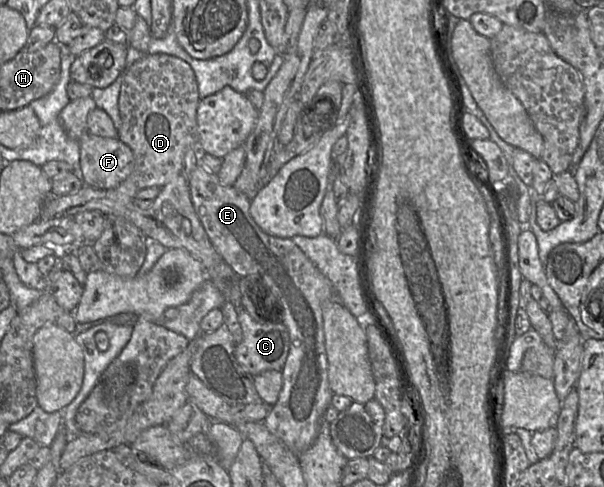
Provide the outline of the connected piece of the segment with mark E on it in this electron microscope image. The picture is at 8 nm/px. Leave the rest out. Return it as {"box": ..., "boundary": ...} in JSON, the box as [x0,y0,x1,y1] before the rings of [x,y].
{"box":[188,163,338,455],"boundary":[[[199,163],[188,179],[188,187],[194,210],[211,243],[224,261],[240,277],[259,277],[258,281],[273,295],[283,309],[282,323],[286,326],[290,337],[289,353],[282,369],[283,385],[278,400],[262,422],[289,450],[299,455],[306,451],[317,438],[324,414],[331,405],[334,394],[328,381],[322,303],[325,300],[338,300],[336,291],[329,279],[290,238],[268,235],[257,225],[249,211],[251,200],[233,185],[221,184],[217,174],[211,173]]]}

